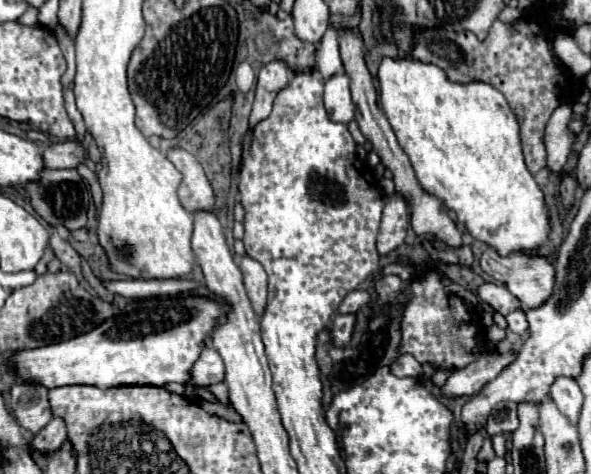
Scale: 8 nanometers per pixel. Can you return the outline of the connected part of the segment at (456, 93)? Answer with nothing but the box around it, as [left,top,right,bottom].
[378,56,548,256]

